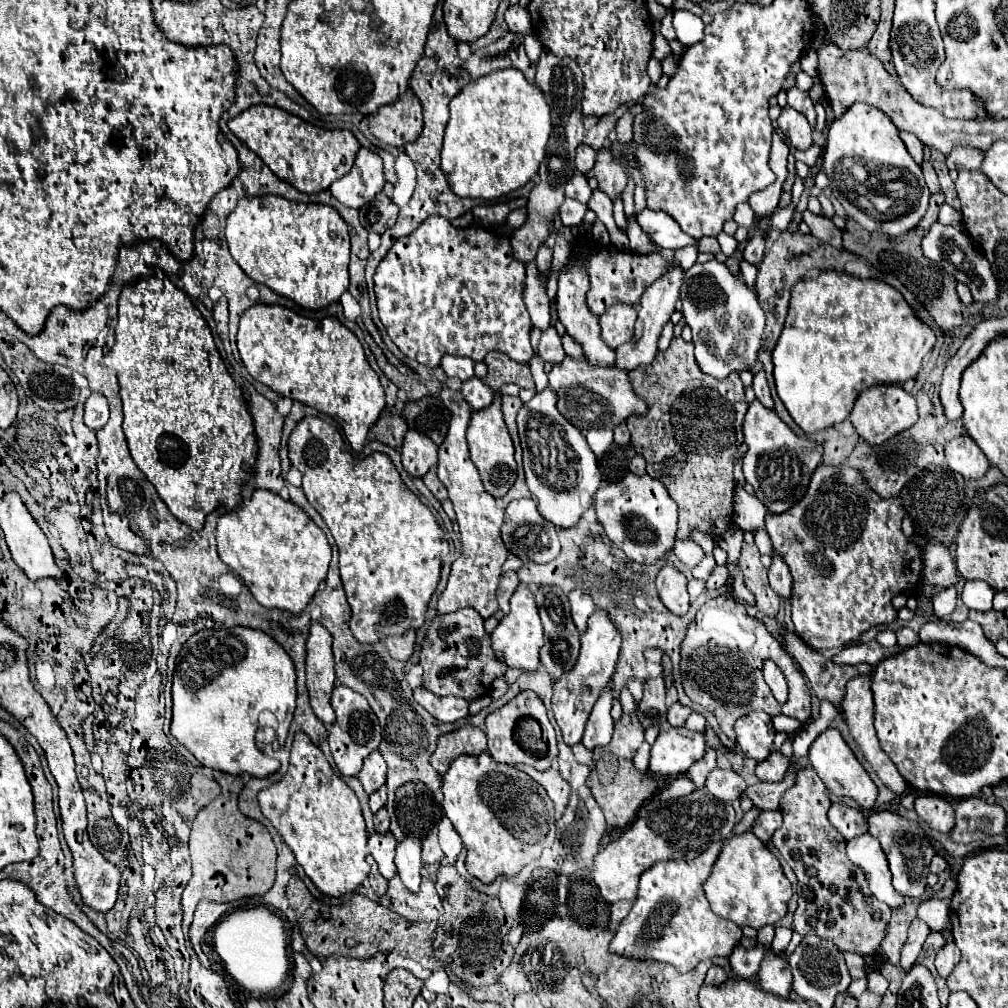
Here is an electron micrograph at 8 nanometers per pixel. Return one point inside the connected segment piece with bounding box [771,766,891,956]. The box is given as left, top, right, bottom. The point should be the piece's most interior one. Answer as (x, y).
(835, 902)

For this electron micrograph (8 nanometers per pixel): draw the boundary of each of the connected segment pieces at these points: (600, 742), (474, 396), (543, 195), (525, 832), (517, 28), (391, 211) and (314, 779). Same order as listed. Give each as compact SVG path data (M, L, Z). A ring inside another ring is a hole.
M605 688L597 704L593 706L593 712L587 720L585 734L583 734L583 746L589 750L595 750L599 746L605 746L613 736L613 718L611 718L611 688Z
M477 376L465 380L461 386L461 392L473 410L487 408L493 402L493 390L483 380L479 380Z
M547 50L541 52L541 58L537 62L537 86L543 92L551 116L553 116L553 134L549 138L549 148L545 152L545 158L539 166L539 184L529 194L527 204L527 222L513 232L511 248L515 254L515 260L519 262L531 262L537 256L537 250L545 240L549 238L549 224L553 222L553 214L559 212L561 202L565 200L565 184L575 172L575 150L583 140L583 114L581 114L581 98L583 98L583 72L579 70L577 62L571 58L555 58Z
M485 752L479 756L455 758L443 776L443 794L443 810L467 848L465 866L469 874L479 878L483 884L491 884L497 876L517 876L523 866L541 856L543 848L555 842L555 810L543 786L539 786L525 772L509 764L495 762Z
M509 6L507 12L505 12L505 22L509 26L511 32L515 34L531 34L533 32L533 26L531 26L531 16L527 12L527 8L523 6Z
M379 192L373 202L359 208L359 220L365 230L383 234L387 228L391 228L395 224L397 212L399 212L399 208L395 206L395 202L391 198L387 198L383 192Z
M295 734L289 768L277 784L259 792L259 806L285 844L291 846L305 874L325 896L339 898L353 892L369 876L369 864L365 862L367 832L359 800L333 772L323 752L311 738L307 738L307 734Z

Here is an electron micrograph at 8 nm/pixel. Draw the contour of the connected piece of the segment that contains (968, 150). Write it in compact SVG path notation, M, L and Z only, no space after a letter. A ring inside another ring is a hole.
M955 146L947 154L947 168L953 170L979 170L983 162L983 152L973 146Z

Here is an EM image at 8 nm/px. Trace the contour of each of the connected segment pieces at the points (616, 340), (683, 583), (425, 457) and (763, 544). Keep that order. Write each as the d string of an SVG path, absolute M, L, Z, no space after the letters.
M615 304L615 306L609 306L599 316L599 320L601 320L603 340L611 348L617 348L633 338L637 310L633 306L627 306L627 304Z
M665 564L655 578L657 594L667 610L677 616L687 614L689 610L689 594L687 594L687 578L671 564Z
M409 430L401 448L403 468L417 478L423 478L431 466L437 464L437 446L421 432Z
M764 528L757 529L753 531L754 534L754 542L761 554L772 554L773 547L771 544L771 540Z

